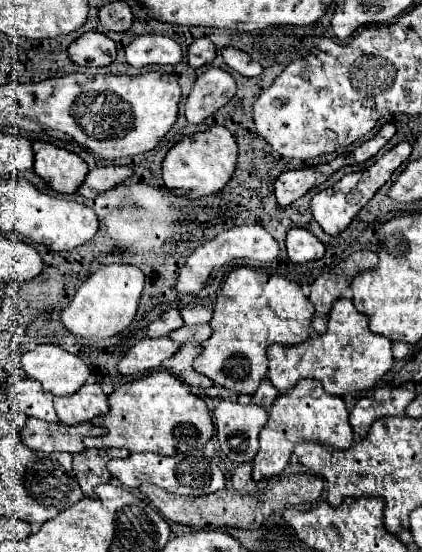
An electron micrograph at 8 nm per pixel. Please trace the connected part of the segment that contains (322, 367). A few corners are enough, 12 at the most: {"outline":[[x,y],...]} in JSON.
{"outline":[[352,300],[332,304],[326,334],[272,344],[268,378],[286,392],[316,378],[360,394],[392,368],[390,338]]}

